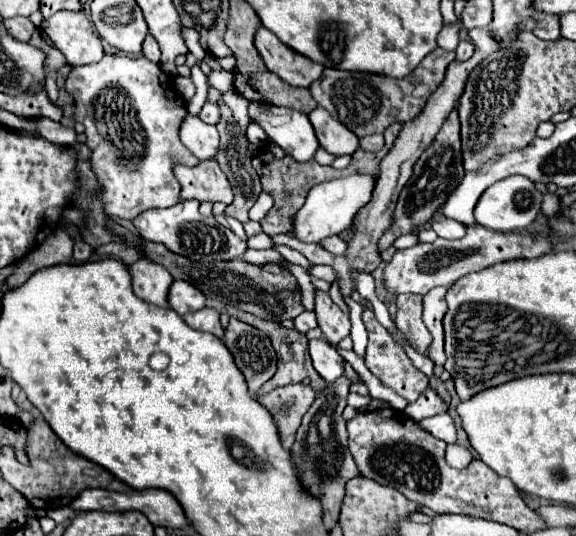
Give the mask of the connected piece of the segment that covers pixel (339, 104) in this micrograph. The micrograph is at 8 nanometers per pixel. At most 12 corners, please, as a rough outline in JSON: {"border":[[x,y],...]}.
{"border":[[455,52],[405,79],[325,69],[309,91],[357,137],[423,111]]}

